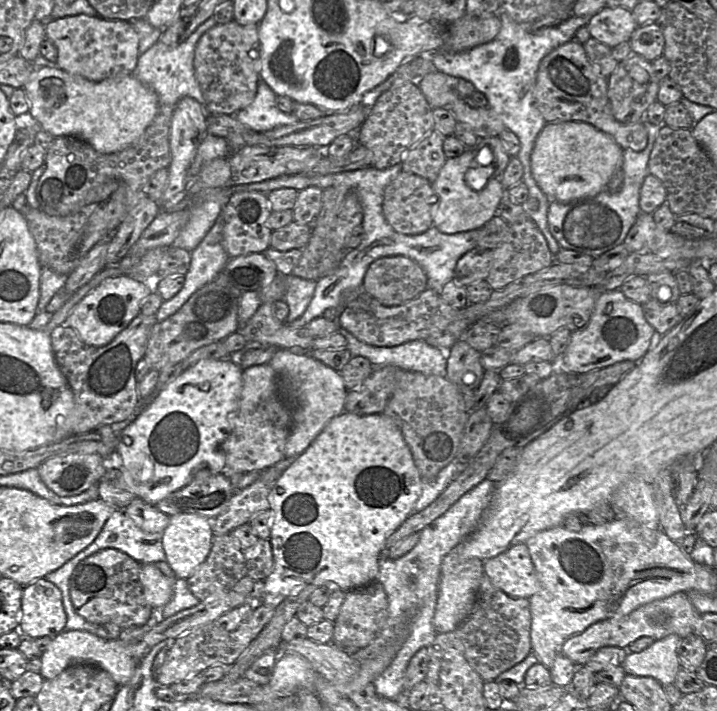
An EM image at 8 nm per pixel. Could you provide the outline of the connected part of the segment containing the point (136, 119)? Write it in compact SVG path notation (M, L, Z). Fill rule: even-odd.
M51 65L37 67L22 89L30 104L28 117L40 129L54 138L80 138L103 154L122 151L135 143L160 107L157 94L132 74L95 82Z

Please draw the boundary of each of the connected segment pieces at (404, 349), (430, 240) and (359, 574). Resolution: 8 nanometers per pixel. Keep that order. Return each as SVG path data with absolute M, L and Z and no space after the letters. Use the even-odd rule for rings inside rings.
M340 327L338 332L347 339L347 348L354 356L367 358L374 367L393 365L400 369L427 375L446 377L448 350L440 350L424 340L413 340L394 347L372 346L358 340Z
M399 163L382 170L366 167L354 171L319 176L288 175L232 187L233 193L258 191L264 194L280 188L293 188L301 191L309 186L316 186L322 190L328 187L347 187L348 192L353 191L358 196L363 210L361 226L364 229L364 238L357 248L349 250L333 273L316 281L316 288L311 302L303 315L289 324L292 328L300 329L306 327L312 320L322 317L328 308L336 307L343 312L345 305L342 303L342 294L350 289L362 288L369 266L379 258L402 255L414 260L425 271L428 279L428 288L441 294L443 287L453 280L458 260L464 254L477 247L479 229L445 234L440 232L435 226L432 226L421 234L405 235L396 232L392 228L383 214L384 193L389 183L402 171L402 165Z
M345 410L331 419L308 448L281 473L268 496L270 510L272 511L269 540L272 546L274 568L264 581L265 589L262 602L276 602L277 600L297 595L304 587L310 584L318 587L330 587L333 590L339 588L347 592L377 580L381 555L383 555L386 540L413 512L414 504L420 497L422 489L423 480L415 465L413 455L404 440L399 426L392 418L383 413L358 415Z

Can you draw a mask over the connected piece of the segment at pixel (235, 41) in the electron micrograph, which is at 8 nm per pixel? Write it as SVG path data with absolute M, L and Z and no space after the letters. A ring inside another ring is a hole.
M235 20L216 24L196 44L193 64L207 115L235 115L253 102L260 81L258 24L240 25Z

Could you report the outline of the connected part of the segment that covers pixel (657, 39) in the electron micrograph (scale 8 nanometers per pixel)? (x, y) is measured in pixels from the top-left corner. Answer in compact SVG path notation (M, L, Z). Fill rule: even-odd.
M658 22L637 26L630 38L633 54L652 62L664 51L665 39Z

